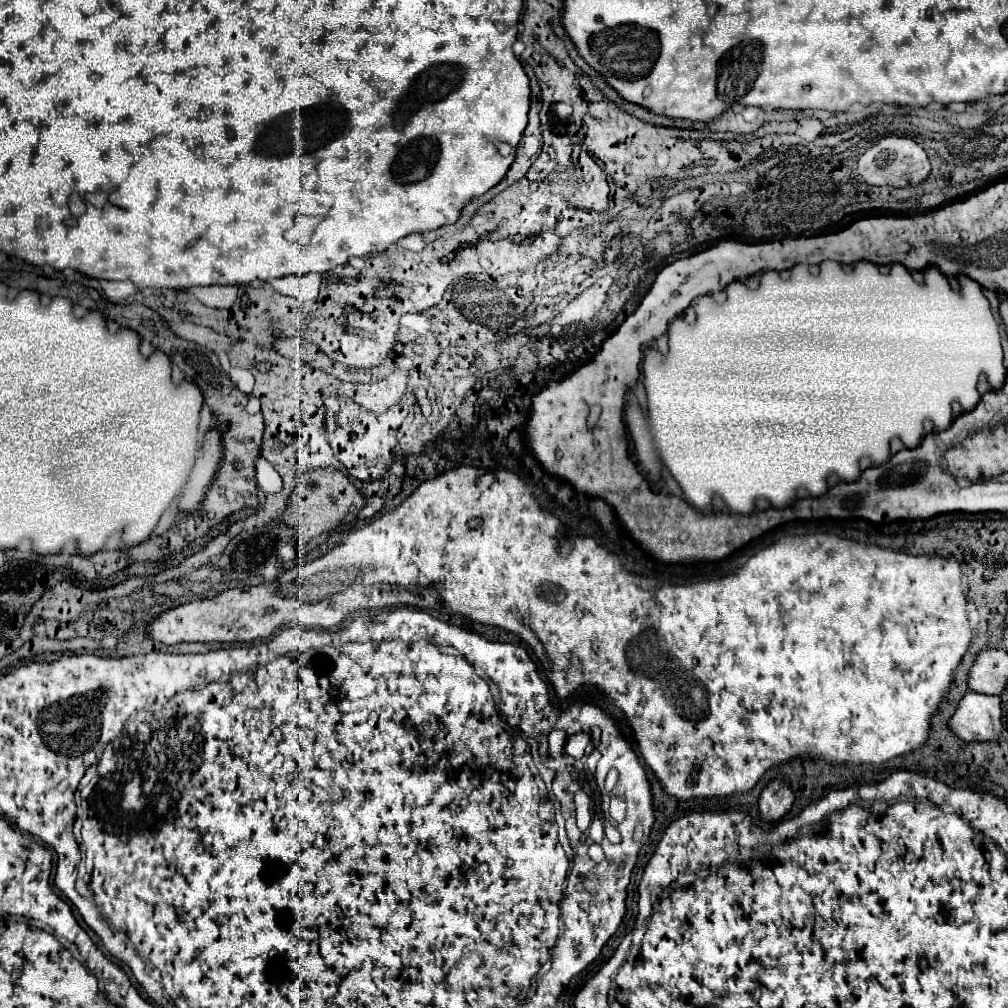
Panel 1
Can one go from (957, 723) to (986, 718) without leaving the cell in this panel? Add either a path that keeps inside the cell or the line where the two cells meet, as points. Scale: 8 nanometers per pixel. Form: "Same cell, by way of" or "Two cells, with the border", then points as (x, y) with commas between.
Same cell, by way of (972, 724)

